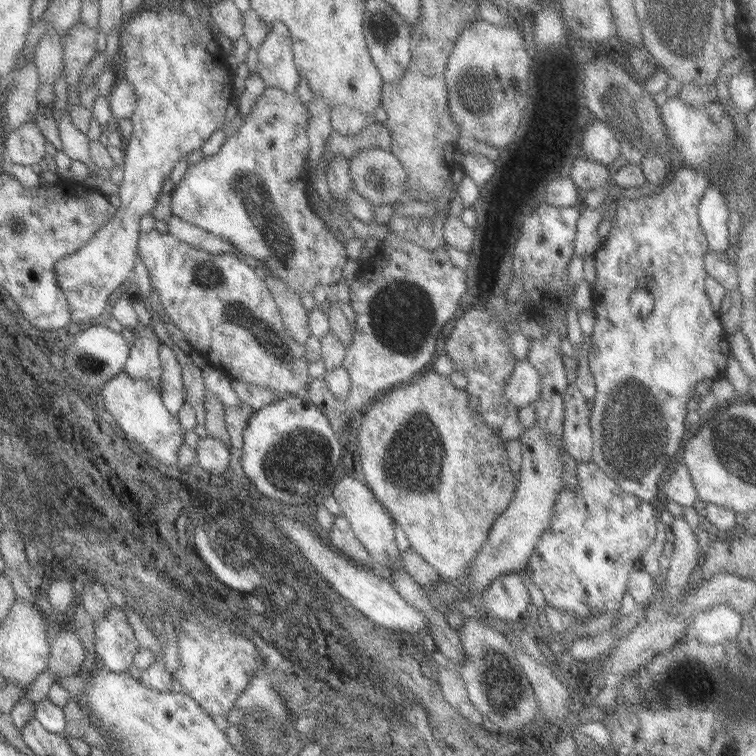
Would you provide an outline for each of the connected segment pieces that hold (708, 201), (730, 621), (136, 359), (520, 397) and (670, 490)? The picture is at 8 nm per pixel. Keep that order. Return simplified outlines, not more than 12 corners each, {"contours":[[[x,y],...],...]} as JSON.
{"contours":[[[717,185],[697,205],[708,252],[725,252],[727,210]],[[714,605],[688,620],[686,638],[719,647],[736,642],[742,616]],[[139,322],[123,366],[125,375],[160,391],[160,341]],[[527,360],[512,368],[503,397],[515,408],[539,396],[539,373]],[[674,461],[663,484],[666,502],[692,507],[697,498],[687,468]]]}

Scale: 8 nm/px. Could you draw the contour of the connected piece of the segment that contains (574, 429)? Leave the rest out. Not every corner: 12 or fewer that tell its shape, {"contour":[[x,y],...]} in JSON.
{"contour":[[571,384],[563,392],[562,444],[590,462],[590,408]]}

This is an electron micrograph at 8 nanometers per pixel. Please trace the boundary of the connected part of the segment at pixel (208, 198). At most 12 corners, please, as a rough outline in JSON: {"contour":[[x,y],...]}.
{"contour":[[265,88],[170,213],[298,296],[350,256],[306,191],[306,105]]}

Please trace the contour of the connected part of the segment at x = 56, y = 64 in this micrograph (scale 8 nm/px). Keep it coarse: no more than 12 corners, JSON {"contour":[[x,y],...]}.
{"contour":[[51,27],[32,52],[39,82],[62,72],[62,35]]}

